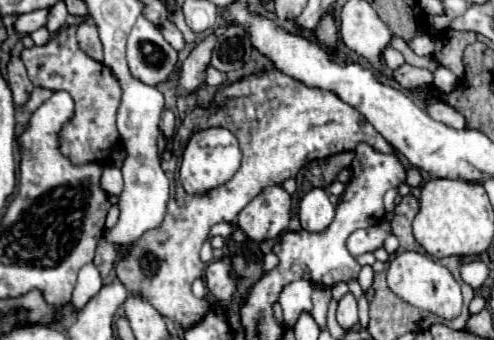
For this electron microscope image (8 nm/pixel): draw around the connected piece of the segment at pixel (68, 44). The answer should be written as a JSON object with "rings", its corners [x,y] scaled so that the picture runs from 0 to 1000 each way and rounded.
{"rings":[[[136,76],[111,94],[95,129],[51,141],[43,153],[43,176],[55,200],[59,235],[71,253],[136,265],[152,294],[152,335],[119,388],[119,447],[156,488],[184,476],[229,488],[229,453],[237,435],[245,435],[245,400],[233,376],[233,335],[245,300],[249,259],[225,200],[180,171],[160,141],[152,94],[156,76]]]}

